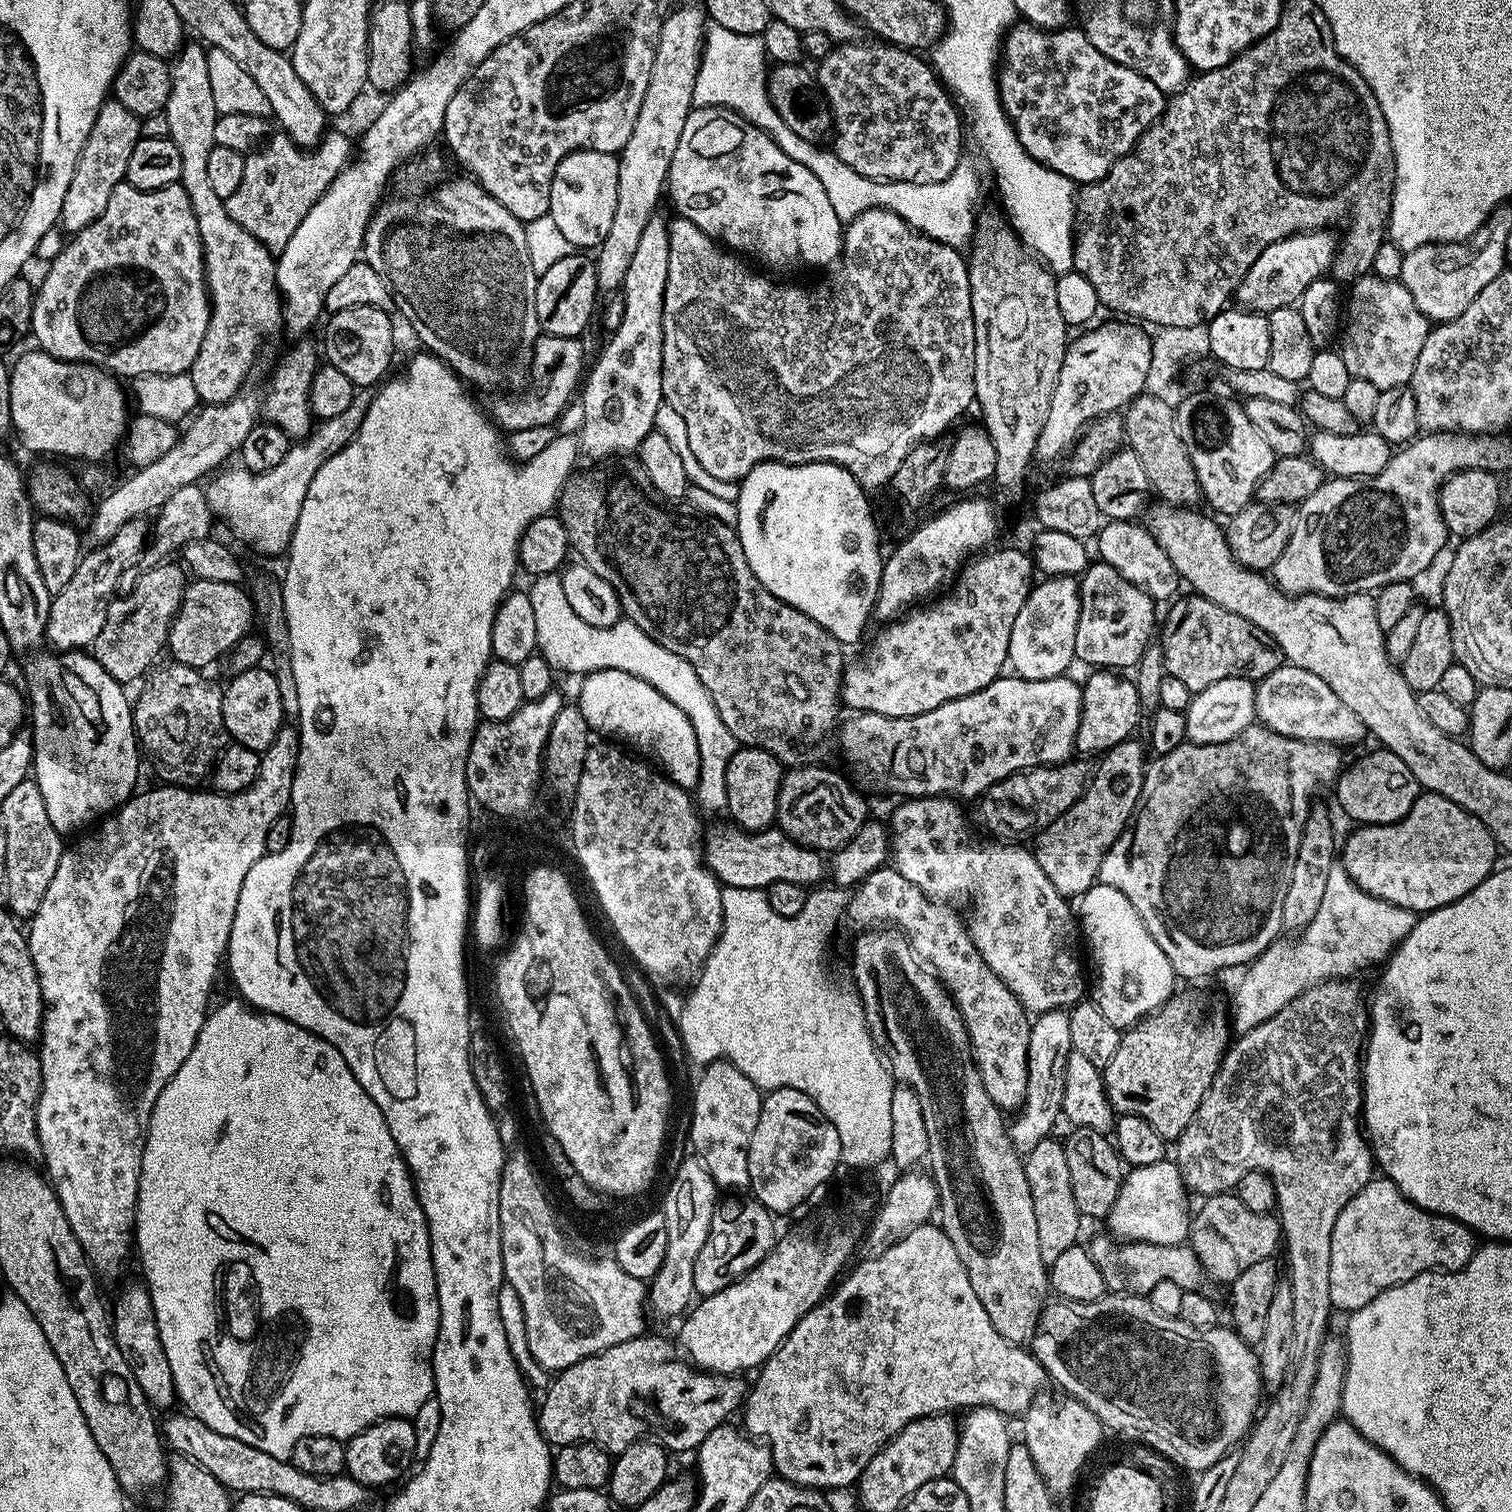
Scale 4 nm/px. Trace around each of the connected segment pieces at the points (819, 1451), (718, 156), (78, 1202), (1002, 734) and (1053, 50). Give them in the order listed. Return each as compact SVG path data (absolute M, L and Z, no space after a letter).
M932 1222L918 1226L914 1230L907 1232L905 1236L901 1236L900 1239L894 1241L894 1243L889 1245L886 1250L879 1252L877 1256L864 1258L859 1262L861 1264L858 1265L852 1273L849 1271L847 1275L845 1275L843 1279L841 1279L839 1283L827 1293L825 1299L821 1300L820 1303L811 1308L811 1310L808 1311L798 1323L796 1323L794 1330L790 1330L788 1337L786 1337L785 1340L776 1347L775 1352L764 1361L758 1372L760 1377L757 1378L756 1385L754 1385L753 1388L751 1385L750 1391L747 1393L746 1399L742 1405L742 1413L744 1412L744 1424L742 1423L743 1431L753 1438L763 1438L766 1441L769 1450L772 1452L772 1466L775 1475L779 1477L779 1479L789 1480L791 1484L799 1484L802 1488L831 1490L833 1488L848 1488L849 1486L855 1485L857 1481L859 1481L860 1475L864 1473L864 1468L870 1462L870 1458L874 1458L874 1454L878 1454L885 1446L887 1446L887 1444L890 1443L890 1441L892 1441L907 1424L914 1422L923 1416L948 1414L953 1411L951 1408L967 1410L973 1406L979 1406L982 1408L993 1408L994 1410L1003 1412L1004 1415L1009 1418L1015 1418L1016 1415L1016 1417L1019 1417L1021 1414L1027 1412L1028 1407L1036 1401L1037 1396L1045 1391L1044 1380L1046 1381L1046 1373L1044 1367L1038 1363L1035 1356L1032 1355L1027 1347L1019 1344L1012 1344L1006 1338L1002 1338L1002 1334L998 1334L998 1330L994 1330L994 1322L990 1322L990 1314L986 1314L982 1302L978 1302L978 1294L974 1294L974 1286L970 1286L970 1278L966 1274L966 1266L962 1266L962 1258L958 1258L958 1250L954 1250L954 1242L950 1242L950 1238L944 1233L943 1228Z
M697 108L686 118L686 126L682 126L682 138L678 138L678 150L674 150L674 162L670 162L668 182L666 185L667 199L672 199L676 207L675 215L681 220L694 222L698 230L702 230L714 241L719 242L725 249L745 257L753 256L772 268L824 268L827 264L835 265L842 255L844 247L844 228L838 214L834 214L834 206L830 206L830 198L826 198L826 190L822 190L822 182L802 166L802 162L794 162L786 150L782 150L774 142L774 138L763 132L758 126L746 122L738 113L729 108Z
M291 726L280 728L272 745L260 756L256 780L241 792L219 796L212 790L191 792L188 786L152 788L149 792L137 791L132 799L120 805L115 815L84 834L89 836L82 837L73 848L72 845L65 847L64 853L60 855L58 870L54 870L54 878L50 878L50 886L42 898L42 906L38 906L35 916L31 917L32 929L27 929L26 939L30 954L34 958L44 1000L44 1021L40 1027L38 1041L40 1097L36 1103L36 1129L40 1139L40 1156L48 1167L47 1179L62 1202L62 1210L70 1222L70 1230L74 1230L97 1277L104 1279L105 1276L108 1280L114 1279L123 1270L128 1255L133 1255L140 1163L144 1153L144 1137L148 1130L148 1123L158 1102L158 1094L162 1094L166 1082L174 1078L178 1066L182 1066L182 1062L186 1062L186 1058L190 1055L190 1050L194 1050L194 1042L202 1030L205 1016L210 1011L208 995L212 992L216 971L219 968L221 971L222 961L228 950L230 930L234 926L234 918L238 910L238 894L242 894L242 882L246 882L246 874L250 874L250 866L254 866L254 862L265 856L266 833L269 832L270 826L279 816L289 811L299 749L299 731Z
M1002 674L994 682L990 682L990 686L986 686L974 694L966 694L957 700L942 702L942 706L938 706L926 714L903 716L902 718L883 716L873 712L852 714L849 715L850 718L845 724L843 721L839 725L838 737L840 736L840 744L838 740L838 752L844 755L845 762L856 771L858 779L865 780L870 787L877 788L880 792L893 792L894 795L900 796L896 798L951 796L959 798L961 801L968 800L971 796L979 798L984 795L984 792L990 786L994 786L998 781L1014 775L1015 772L1022 772L1029 768L1042 768L1050 764L1062 764L1073 755L1076 746L1076 735L1078 734L1078 722L1082 714L1082 694L1084 690L1079 683L1075 684L1070 677L1071 675L1065 674L1054 678L1046 678L1045 680L1024 680L1015 674Z
M1027 22L1013 23L1004 37L998 61L998 83L1000 104L1026 154L1077 185L1101 180L1110 166L1122 159L1142 133L1160 119L1166 103L1165 92L1158 90L1150 78L1106 58L1076 26L1049 30L1035 28Z

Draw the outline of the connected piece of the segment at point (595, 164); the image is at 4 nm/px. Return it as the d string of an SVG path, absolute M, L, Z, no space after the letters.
M571 152L554 170L554 178L550 182L550 210L548 215L554 218L558 230L566 237L566 242L572 244L573 249L599 249L600 243L606 238L610 226L614 223L614 208L618 206L618 166L619 159L611 152Z

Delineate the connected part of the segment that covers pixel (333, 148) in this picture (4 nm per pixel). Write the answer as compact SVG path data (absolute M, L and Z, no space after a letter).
M325 131L323 140L311 150L305 150L286 134L279 134L269 148L257 147L244 157L246 170L242 173L242 186L224 201L226 210L242 230L246 230L258 242L267 246L273 254L280 253L290 242L290 234L298 230L298 222L306 218L310 206L322 198L322 194L338 178L343 168L348 167L354 144L340 132Z

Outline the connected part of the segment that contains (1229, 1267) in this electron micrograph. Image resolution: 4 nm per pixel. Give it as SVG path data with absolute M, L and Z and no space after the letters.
M1221 1194L1210 1196L1203 1201L1200 1209L1195 1209L1192 1218L1192 1229L1188 1232L1187 1243L1198 1258L1198 1262L1204 1268L1205 1277L1211 1280L1224 1280L1230 1282L1242 1274L1242 1270L1254 1266L1254 1262L1262 1262L1273 1255L1275 1248L1282 1244L1280 1221L1273 1213L1254 1214L1247 1206L1242 1206L1240 1199L1235 1194Z

